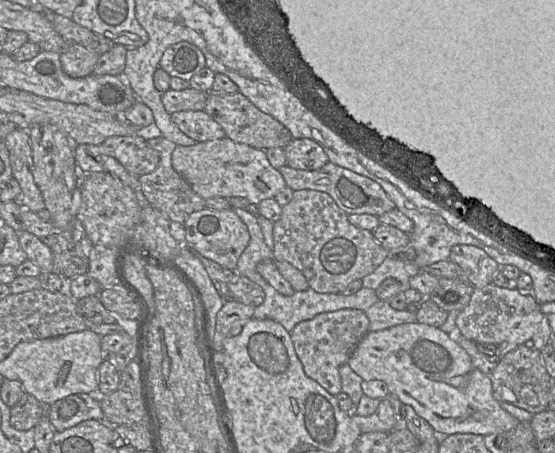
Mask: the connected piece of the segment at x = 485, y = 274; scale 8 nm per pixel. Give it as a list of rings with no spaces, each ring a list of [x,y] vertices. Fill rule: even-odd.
[[[455,245],[451,249],[449,260],[463,270],[474,288],[490,284],[500,271],[500,265],[483,249],[474,245]]]

